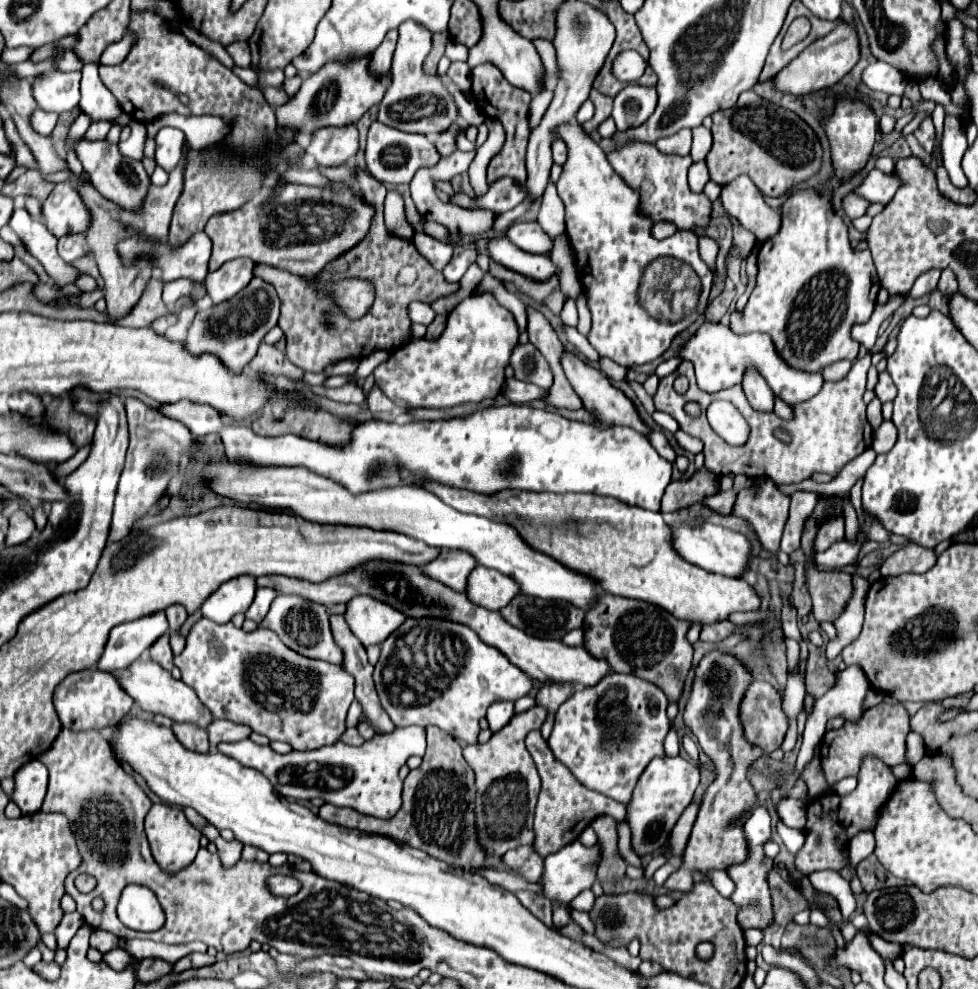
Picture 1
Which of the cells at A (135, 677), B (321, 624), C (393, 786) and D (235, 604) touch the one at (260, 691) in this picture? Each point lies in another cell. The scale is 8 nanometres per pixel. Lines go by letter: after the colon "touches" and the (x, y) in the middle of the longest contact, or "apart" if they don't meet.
A: touches (199, 697)
B: touches (295, 650)
C: touches (316, 747)
D: touches (216, 621)

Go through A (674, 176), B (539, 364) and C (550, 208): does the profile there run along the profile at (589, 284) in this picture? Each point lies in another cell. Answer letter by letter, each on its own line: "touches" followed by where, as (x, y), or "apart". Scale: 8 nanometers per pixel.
A: touches (631, 187)
B: apart
C: touches (563, 205)

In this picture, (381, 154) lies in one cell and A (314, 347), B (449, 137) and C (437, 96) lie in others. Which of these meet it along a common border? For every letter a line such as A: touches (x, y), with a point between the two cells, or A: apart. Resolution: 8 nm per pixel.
A: touches (376, 179)
B: touches (437, 149)
C: touches (399, 129)

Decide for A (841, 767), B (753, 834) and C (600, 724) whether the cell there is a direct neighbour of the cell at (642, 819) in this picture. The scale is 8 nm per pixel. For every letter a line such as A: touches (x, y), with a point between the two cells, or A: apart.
A: apart
B: apart
C: touches (640, 775)

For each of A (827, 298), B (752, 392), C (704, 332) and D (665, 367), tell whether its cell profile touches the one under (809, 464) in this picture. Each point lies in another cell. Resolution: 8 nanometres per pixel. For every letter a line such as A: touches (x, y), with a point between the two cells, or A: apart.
A: touches (860, 322)
B: touches (751, 405)
C: touches (697, 382)
D: touches (673, 372)

